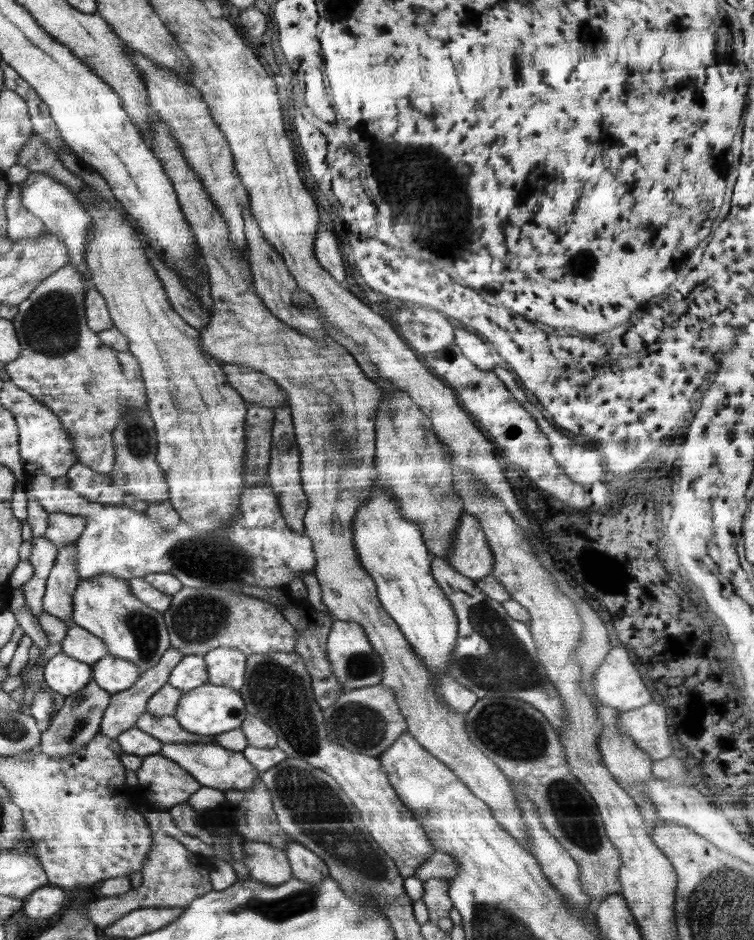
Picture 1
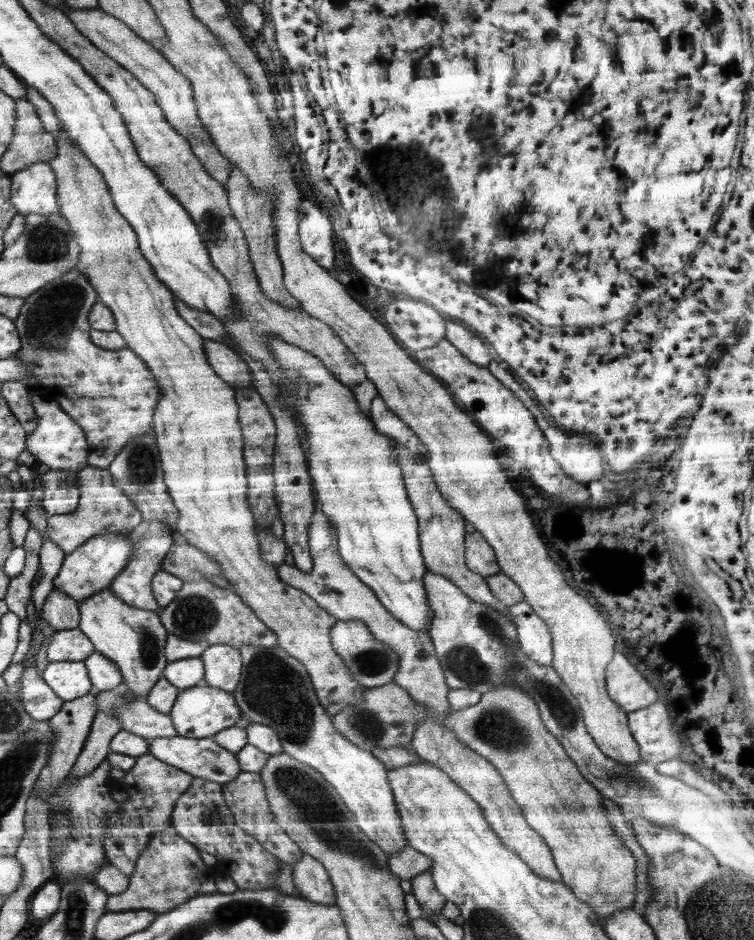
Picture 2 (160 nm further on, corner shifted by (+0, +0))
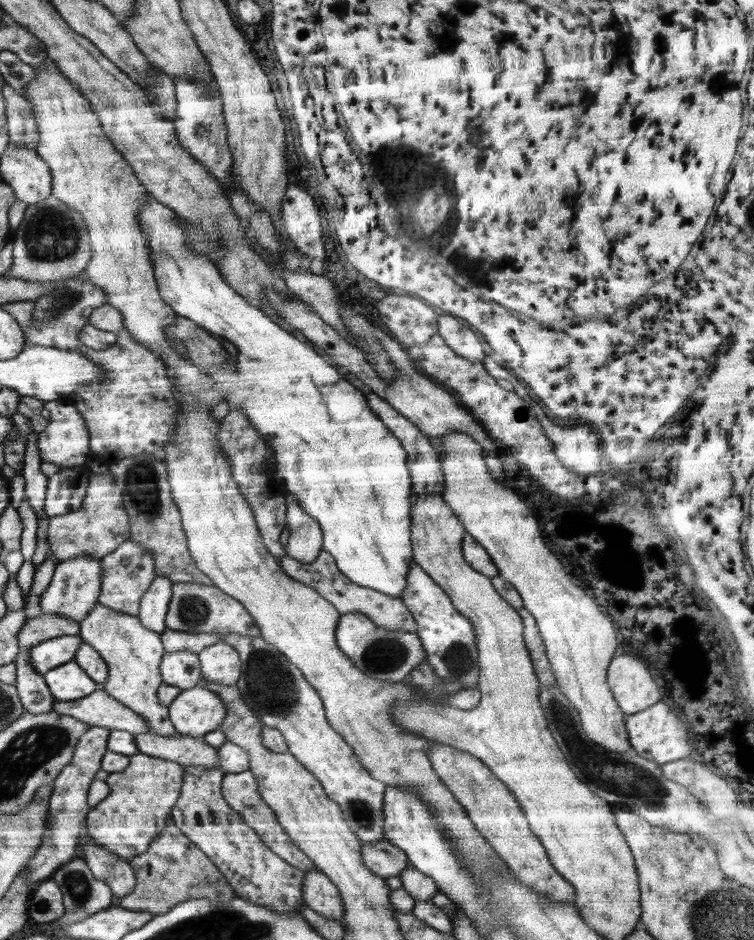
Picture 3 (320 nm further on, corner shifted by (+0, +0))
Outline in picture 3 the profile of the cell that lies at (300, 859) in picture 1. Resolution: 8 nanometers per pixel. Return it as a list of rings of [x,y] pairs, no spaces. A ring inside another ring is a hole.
[[[319,869],[305,873],[303,902],[324,918],[343,921],[345,912],[338,887]]]

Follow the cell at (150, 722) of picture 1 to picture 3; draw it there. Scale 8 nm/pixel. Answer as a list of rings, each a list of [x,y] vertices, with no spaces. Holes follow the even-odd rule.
[[[100,687],[87,697],[80,697],[78,701],[61,701],[56,698],[53,704],[52,711],[79,719],[90,727],[126,730],[134,736],[150,733],[146,719],[142,719],[138,712],[132,711]]]

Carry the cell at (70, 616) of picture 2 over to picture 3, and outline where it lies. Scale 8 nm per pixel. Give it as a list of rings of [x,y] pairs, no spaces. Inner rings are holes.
[[[40,614],[37,617],[26,619],[16,638],[19,650],[26,650],[49,638],[78,634],[79,623],[59,614]]]

